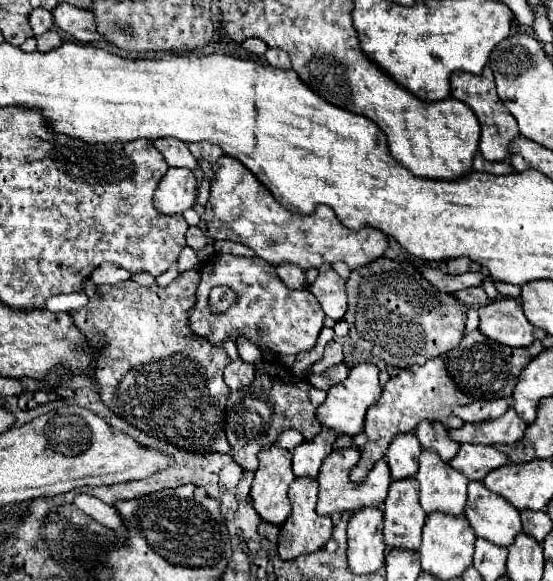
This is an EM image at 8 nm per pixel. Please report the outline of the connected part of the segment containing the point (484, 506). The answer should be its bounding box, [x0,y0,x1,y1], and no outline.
[466,481,522,547]

